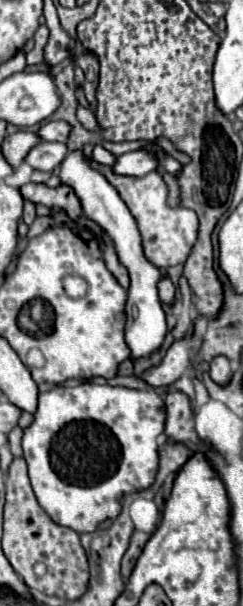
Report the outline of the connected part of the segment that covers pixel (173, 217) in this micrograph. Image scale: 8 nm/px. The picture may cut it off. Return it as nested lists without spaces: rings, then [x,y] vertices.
[[[94,160],[90,164],[100,170],[106,180],[118,190],[120,198],[130,208],[132,216],[138,222],[138,230],[142,234],[142,246],[146,258],[154,258],[154,266],[160,270],[166,270],[168,266],[184,264],[184,260],[190,254],[190,248],[196,242],[198,234],[198,216],[192,210],[186,208],[168,208],[166,206],[166,184],[158,172],[150,172],[142,178],[118,178],[116,174],[110,174],[110,166],[102,166]]]

